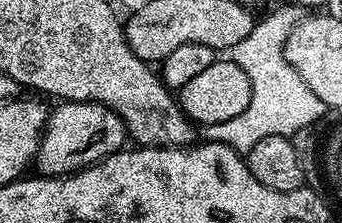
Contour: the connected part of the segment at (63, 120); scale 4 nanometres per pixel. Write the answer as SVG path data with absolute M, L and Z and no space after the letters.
M67 102L54 105L49 111L45 135L35 159L36 173L41 176L64 176L94 166L110 158L127 142L127 131L121 117L102 102Z

